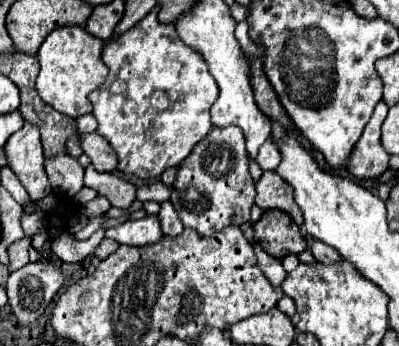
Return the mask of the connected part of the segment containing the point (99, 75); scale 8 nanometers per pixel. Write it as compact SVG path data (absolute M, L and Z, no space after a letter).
M64 25L54 29L38 49L40 73L36 79L38 95L44 103L54 107L60 113L70 117L80 117L84 113L92 113L92 103L88 95L104 85L108 77L108 69L102 61L104 41L84 31L82 25Z

